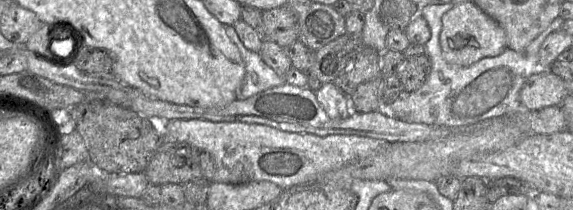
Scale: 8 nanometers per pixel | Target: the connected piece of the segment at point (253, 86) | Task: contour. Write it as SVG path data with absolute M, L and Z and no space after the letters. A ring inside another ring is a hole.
M225 26L230 40L238 48L245 65L245 78L239 91L239 98L248 98L267 89L280 86L286 81L269 67L259 53L250 51L240 41L233 26Z

